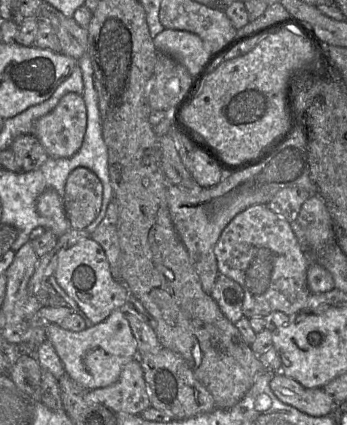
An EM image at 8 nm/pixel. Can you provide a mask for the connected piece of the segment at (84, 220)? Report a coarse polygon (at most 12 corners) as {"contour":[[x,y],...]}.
{"contour":[[75,168],[65,185],[71,228],[98,216],[103,185],[94,172]]}

